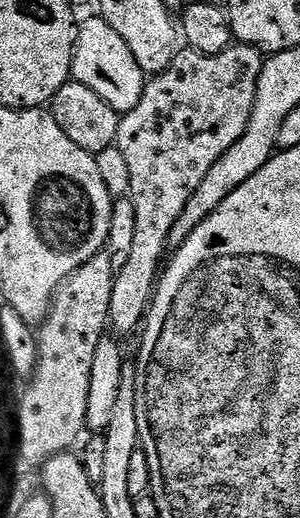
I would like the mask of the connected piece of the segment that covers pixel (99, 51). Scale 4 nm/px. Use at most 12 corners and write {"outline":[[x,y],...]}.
{"outline":[[101,18],[80,23],[71,74],[120,114],[145,73]]}

